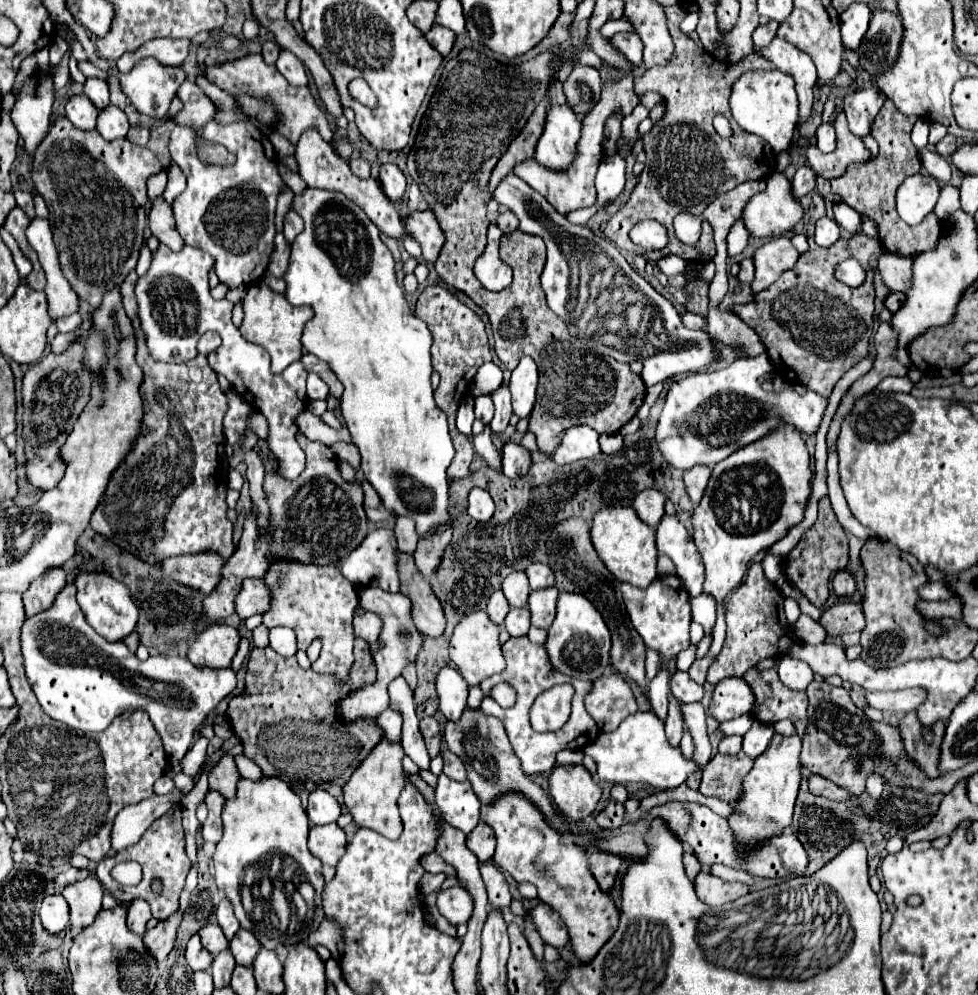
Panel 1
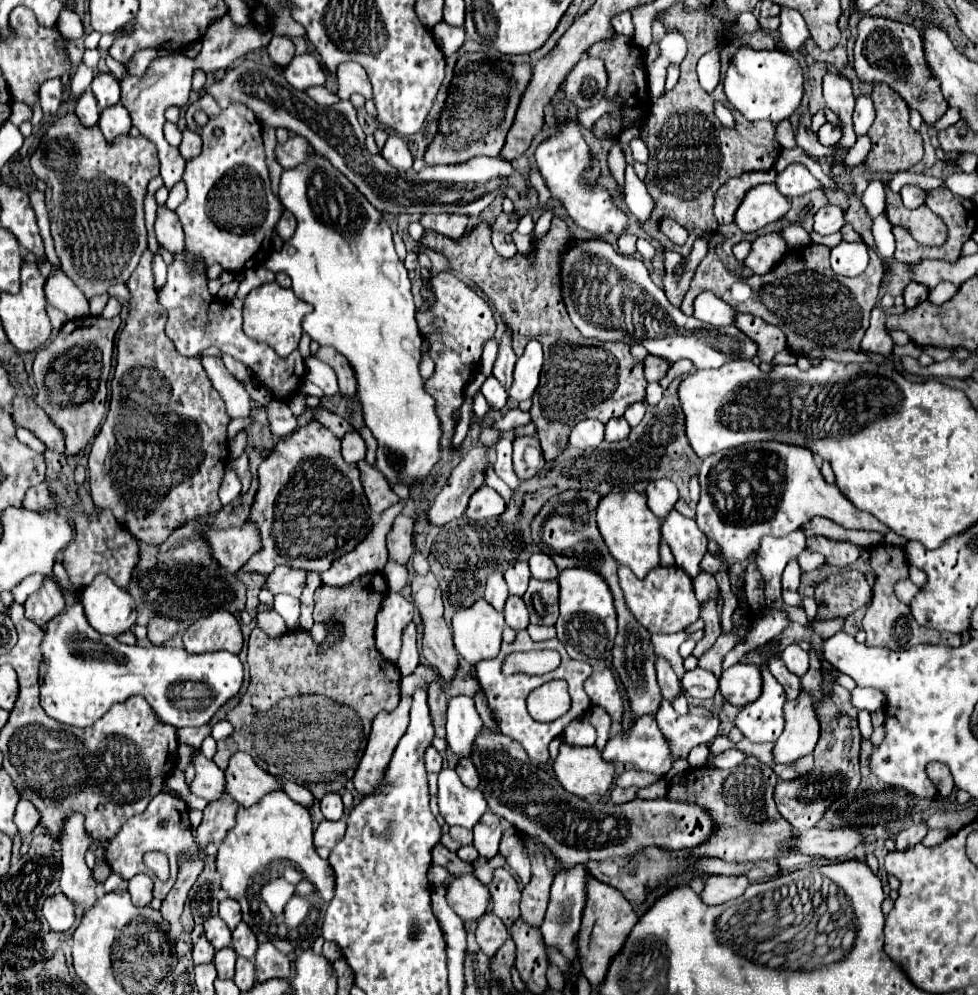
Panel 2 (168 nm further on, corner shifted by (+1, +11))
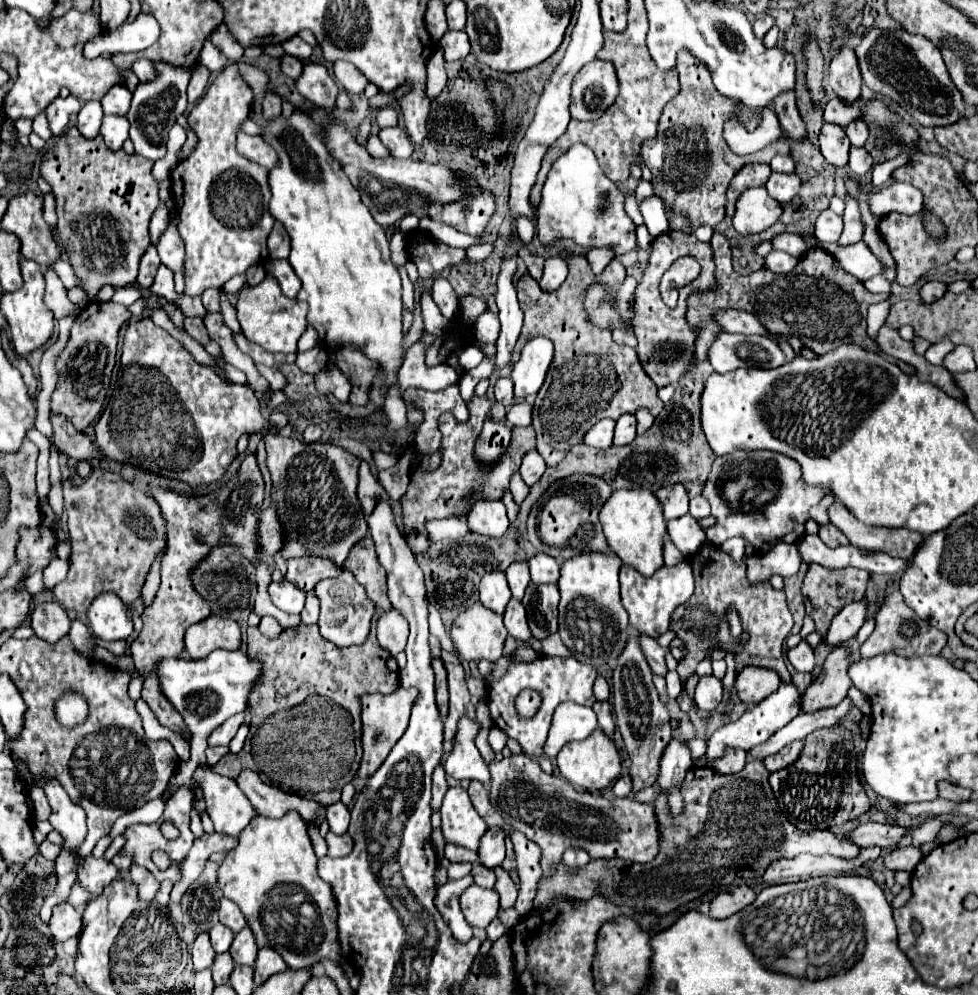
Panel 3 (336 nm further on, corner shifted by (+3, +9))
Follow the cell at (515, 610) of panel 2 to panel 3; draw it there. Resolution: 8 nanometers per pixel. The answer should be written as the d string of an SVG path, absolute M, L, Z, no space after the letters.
M511 598L503 616L505 616L505 628L517 642L527 642L531 638L531 632L527 626L527 614L519 600Z

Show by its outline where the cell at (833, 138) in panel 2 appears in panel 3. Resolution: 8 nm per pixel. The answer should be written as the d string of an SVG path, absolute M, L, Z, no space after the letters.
M823 124L821 134L819 134L819 144L821 144L821 154L825 156L825 160L831 166L839 168L839 166L847 164L851 142L841 126Z

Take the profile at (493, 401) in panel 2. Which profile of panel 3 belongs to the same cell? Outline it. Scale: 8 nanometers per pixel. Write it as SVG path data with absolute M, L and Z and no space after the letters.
M499 378L495 384L495 400L509 406L513 402L513 382L511 378Z

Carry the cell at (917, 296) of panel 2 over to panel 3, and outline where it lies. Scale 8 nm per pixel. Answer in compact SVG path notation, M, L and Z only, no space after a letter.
M927 282L921 288L921 298L923 298L923 302L931 304L931 302L939 300L945 292L947 292L947 284L945 282Z

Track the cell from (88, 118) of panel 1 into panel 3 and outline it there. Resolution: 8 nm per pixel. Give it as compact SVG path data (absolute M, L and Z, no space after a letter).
M85 102L79 112L79 118L77 118L77 128L87 140L93 140L99 134L101 120L103 120L101 104L99 102Z

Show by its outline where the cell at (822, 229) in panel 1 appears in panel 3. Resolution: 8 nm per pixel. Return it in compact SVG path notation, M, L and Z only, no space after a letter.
M831 210L821 212L815 224L815 236L819 242L837 242L841 236L841 230L843 230L843 220L835 212Z

